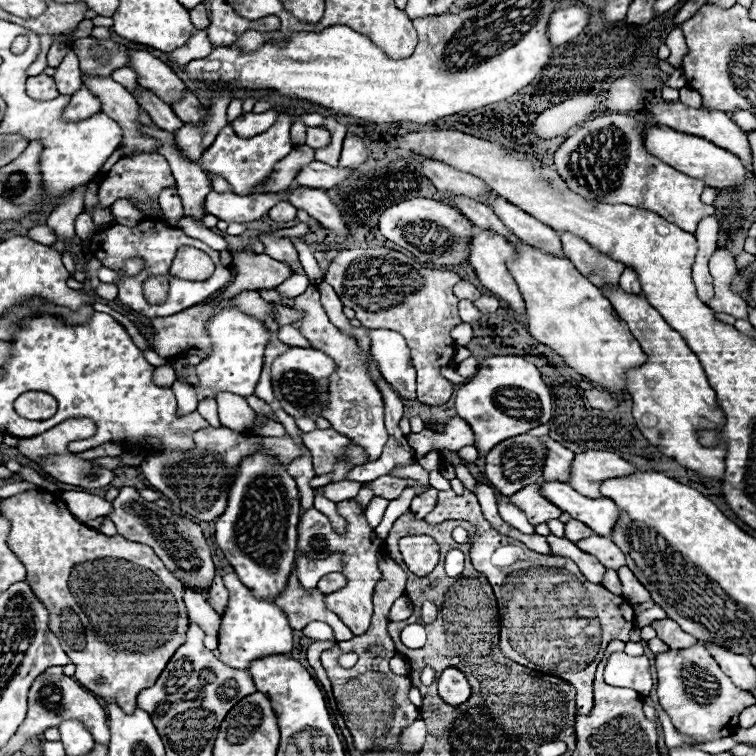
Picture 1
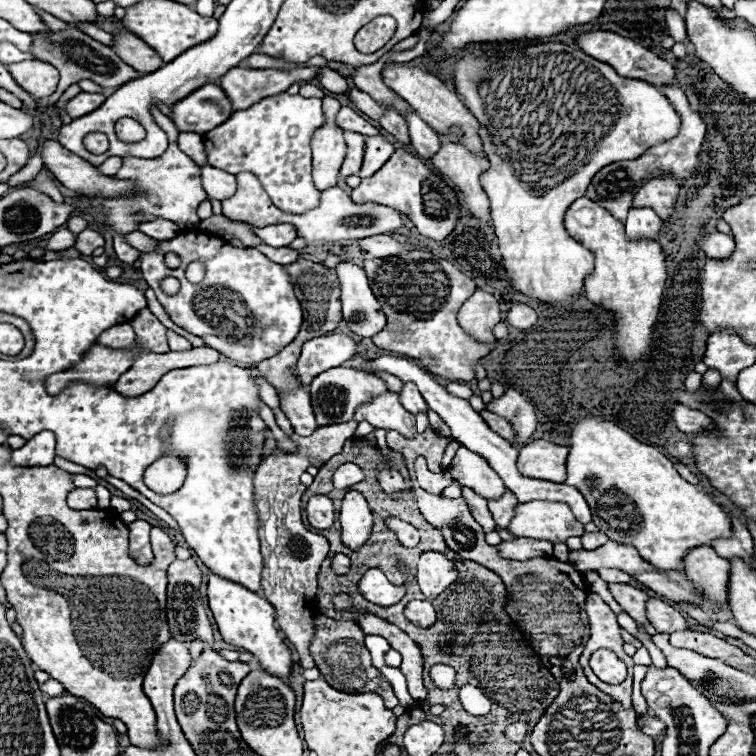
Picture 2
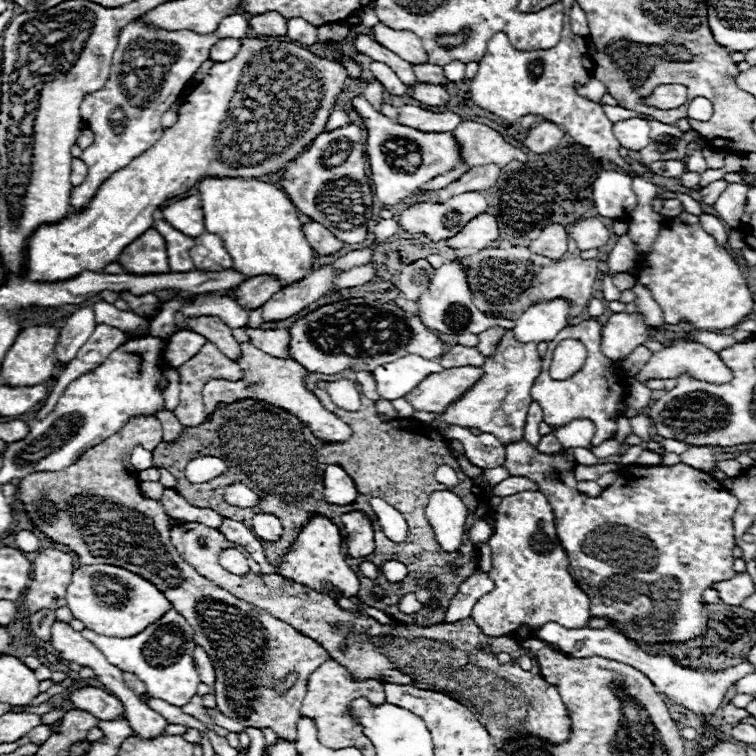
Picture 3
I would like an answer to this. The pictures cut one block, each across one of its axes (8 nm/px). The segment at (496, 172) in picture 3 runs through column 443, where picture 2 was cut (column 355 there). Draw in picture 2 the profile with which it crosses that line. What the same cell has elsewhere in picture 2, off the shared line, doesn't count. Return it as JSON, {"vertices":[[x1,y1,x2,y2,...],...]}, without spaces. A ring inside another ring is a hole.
{"vertices":[[398,148,374,176,364,178,362,184,352,190,352,200,378,202,382,206,396,208,410,218,410,222,418,228,422,236,432,240,444,240,446,236,450,236,460,214,460,202,456,192,406,148]]}

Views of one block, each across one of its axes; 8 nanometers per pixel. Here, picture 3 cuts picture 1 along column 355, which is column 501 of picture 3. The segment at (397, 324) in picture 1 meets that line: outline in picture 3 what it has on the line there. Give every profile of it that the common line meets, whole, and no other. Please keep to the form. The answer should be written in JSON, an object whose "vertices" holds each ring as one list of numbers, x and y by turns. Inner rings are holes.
{"vertices":[[572,238,568,240,566,252,558,260,538,256,526,246,510,246,506,250,502,248,482,250,474,256,466,256,464,262,470,268,468,282,474,292,474,304,482,312,490,312,490,310,506,312,506,318,512,320,522,316,522,312,530,304,554,300,558,296,566,296,572,304,570,316,578,316,590,300,594,280,598,274,598,260,580,258,580,250]]}

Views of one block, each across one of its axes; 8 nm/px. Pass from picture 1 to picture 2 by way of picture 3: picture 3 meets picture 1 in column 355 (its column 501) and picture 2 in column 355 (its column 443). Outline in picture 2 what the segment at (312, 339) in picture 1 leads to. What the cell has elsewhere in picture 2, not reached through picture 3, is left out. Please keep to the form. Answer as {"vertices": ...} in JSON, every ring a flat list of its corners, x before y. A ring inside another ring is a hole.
{"vertices":[[386,392,378,398,374,398,370,404,364,404,356,410,354,420,366,420,374,428,384,428,384,430,396,430,406,438,416,436,416,424,414,416,406,412,398,400,398,394]]}

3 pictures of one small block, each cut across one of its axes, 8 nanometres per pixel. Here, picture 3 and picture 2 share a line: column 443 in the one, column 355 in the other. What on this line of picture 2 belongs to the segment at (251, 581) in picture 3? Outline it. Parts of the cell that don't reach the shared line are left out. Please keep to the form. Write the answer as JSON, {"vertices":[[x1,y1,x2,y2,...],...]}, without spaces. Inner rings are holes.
{"vertices":[[318,614,314,618,314,636,310,642,310,654,316,660,316,668,322,672,326,682,332,688,338,688,348,694,362,694,362,692,378,692,384,698,386,708,398,706,398,698,394,696,392,686,388,680,372,666,372,656,364,646,364,632,358,628,356,622,346,620,332,620,328,616]]}

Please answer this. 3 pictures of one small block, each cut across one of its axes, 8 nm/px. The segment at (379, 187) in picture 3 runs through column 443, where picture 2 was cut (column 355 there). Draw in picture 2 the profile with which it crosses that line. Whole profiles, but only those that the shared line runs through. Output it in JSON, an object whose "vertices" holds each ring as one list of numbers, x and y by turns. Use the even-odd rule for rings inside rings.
{"vertices":[[346,132,346,144,348,144,348,152,346,152,346,160,340,168,342,176,350,176,350,174,358,174,360,166,362,166,362,158,364,158,364,136,358,136,358,132]]}

